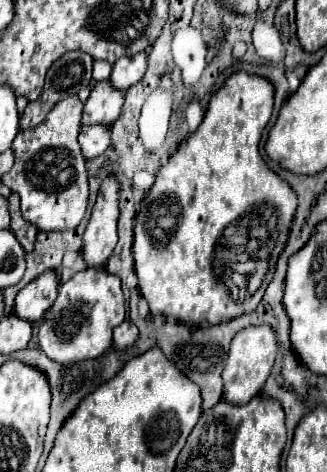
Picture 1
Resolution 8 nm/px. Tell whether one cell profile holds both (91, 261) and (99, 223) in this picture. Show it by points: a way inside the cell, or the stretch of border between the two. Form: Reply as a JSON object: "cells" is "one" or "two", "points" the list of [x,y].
{"cells":"one","points":[[92,229]]}

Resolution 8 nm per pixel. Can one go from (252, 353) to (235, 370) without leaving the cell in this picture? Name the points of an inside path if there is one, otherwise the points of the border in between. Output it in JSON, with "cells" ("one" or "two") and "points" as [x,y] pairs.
{"cells":"one","points":[[234,364]]}

